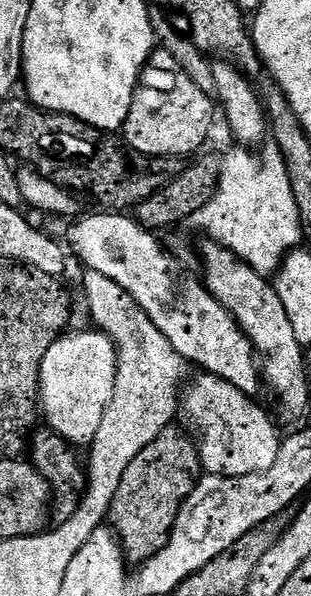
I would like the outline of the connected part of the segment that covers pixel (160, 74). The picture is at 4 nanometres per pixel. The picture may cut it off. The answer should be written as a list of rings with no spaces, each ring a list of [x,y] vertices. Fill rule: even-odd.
[[[163,48],[153,49],[148,63],[140,72],[132,107],[122,127],[123,141],[130,148],[150,156],[184,158],[195,155],[212,126],[212,106],[214,110],[210,95],[202,92],[202,88],[198,88],[182,68],[178,68],[178,60],[174,60],[170,52]]]

